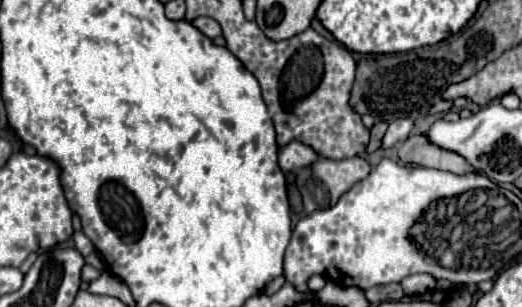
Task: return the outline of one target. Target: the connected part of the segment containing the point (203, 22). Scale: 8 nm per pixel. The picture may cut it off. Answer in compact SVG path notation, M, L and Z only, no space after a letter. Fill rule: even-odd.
M201 16L201 18L195 18L191 20L191 24L201 32L205 34L207 38L215 38L215 36L221 36L221 26L213 20L213 18L207 18L207 16Z

